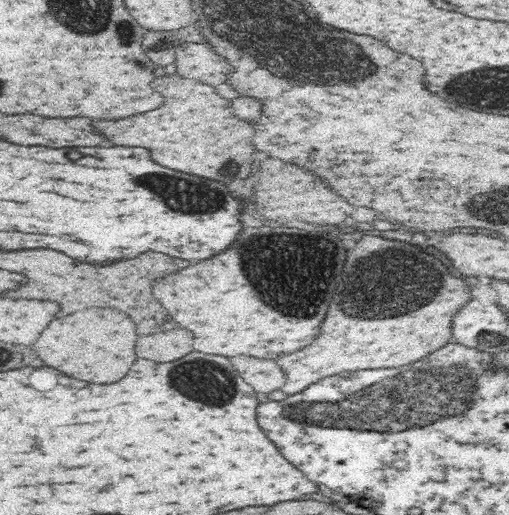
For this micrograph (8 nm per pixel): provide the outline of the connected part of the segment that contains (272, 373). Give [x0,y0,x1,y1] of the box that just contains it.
[230,357,285,395]

